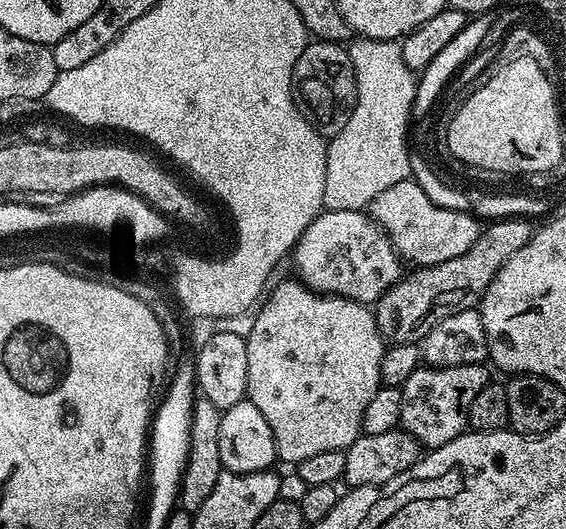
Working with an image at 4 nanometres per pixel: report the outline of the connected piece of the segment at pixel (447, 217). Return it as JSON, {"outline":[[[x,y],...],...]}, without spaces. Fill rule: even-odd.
{"outline":[[[413,178],[397,182],[397,186],[389,186],[389,190],[381,190],[369,205],[369,216],[385,233],[396,253],[404,261],[412,260],[415,266],[449,262],[449,258],[465,254],[465,250],[477,242],[481,231],[480,221],[470,211],[435,205]]]}

